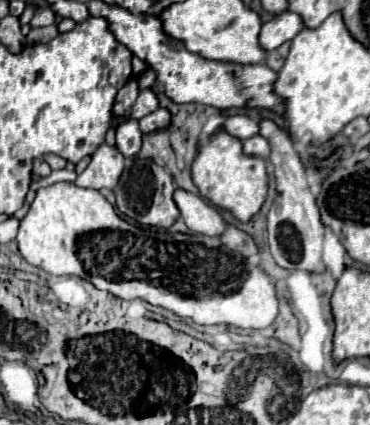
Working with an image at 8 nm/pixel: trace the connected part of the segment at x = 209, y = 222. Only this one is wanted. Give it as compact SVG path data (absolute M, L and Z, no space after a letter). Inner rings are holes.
M183 189L175 191L175 203L181 211L181 217L185 225L201 235L213 235L219 237L227 229L227 221L221 217L219 209L211 203L207 203L203 197L187 193Z

